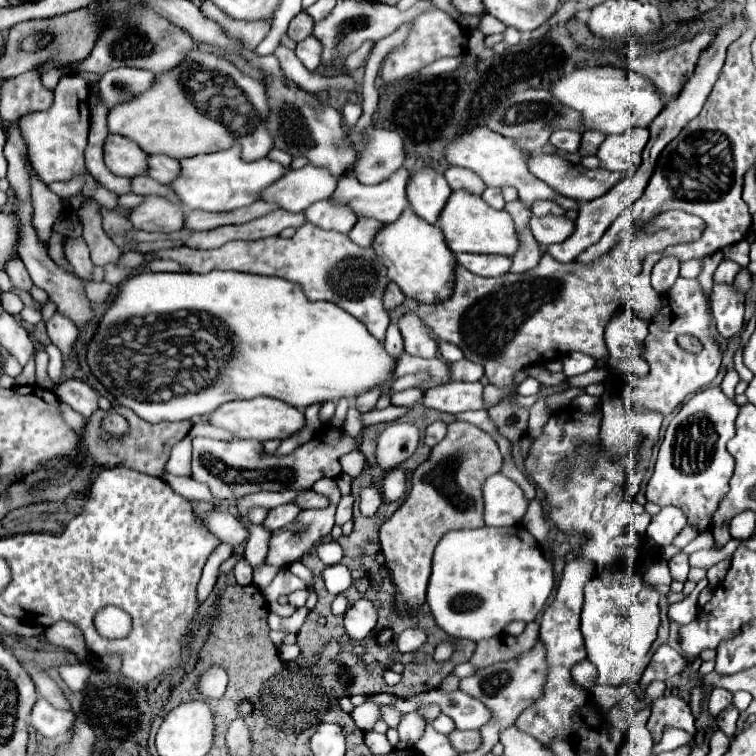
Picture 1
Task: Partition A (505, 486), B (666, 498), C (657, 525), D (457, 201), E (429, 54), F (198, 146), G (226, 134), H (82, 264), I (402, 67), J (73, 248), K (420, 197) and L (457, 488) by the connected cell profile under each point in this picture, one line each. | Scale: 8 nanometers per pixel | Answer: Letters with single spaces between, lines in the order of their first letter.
A
B
C
D
E I
F G
H J
K
L

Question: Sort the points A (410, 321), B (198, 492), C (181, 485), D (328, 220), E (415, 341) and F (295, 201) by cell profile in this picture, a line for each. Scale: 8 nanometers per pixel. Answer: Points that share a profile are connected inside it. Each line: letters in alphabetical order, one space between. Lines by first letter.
A E
B C
D
F

